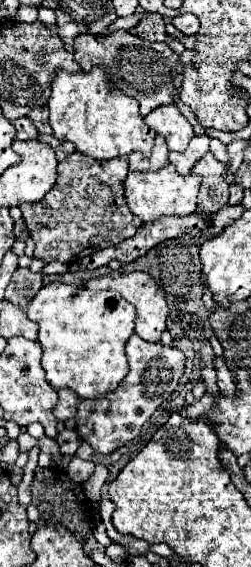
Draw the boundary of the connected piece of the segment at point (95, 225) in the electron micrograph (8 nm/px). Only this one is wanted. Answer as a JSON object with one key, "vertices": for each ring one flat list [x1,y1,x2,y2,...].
{"vertices":[[79,151,71,153,57,165,57,183,37,203,21,203,25,225,35,241,35,259,43,263,73,263,99,249,113,247,137,233,143,221,129,211,125,203,123,183,129,171,127,157,107,161,91,159]]}

